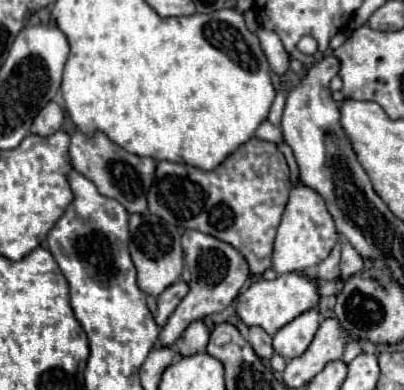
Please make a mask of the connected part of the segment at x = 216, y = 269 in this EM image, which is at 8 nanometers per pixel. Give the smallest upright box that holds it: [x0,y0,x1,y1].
[158,229,250,347]

